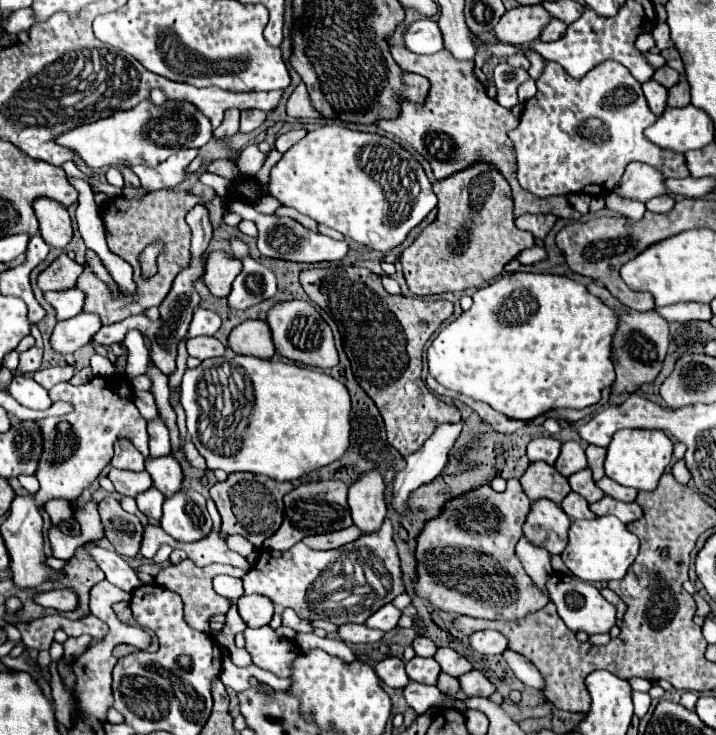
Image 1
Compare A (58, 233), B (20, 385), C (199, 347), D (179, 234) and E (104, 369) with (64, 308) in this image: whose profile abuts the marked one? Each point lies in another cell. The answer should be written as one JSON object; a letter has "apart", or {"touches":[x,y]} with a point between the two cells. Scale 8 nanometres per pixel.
{"A":"apart","B":"apart","C":"apart","D":{"touches":[84,296]},"E":"apart"}

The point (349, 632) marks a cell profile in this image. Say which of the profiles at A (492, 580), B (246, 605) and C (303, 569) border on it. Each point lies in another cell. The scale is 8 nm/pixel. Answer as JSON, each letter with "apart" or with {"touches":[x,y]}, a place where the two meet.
{"A":"apart","B":"apart","C":{"touches":[351,622]}}

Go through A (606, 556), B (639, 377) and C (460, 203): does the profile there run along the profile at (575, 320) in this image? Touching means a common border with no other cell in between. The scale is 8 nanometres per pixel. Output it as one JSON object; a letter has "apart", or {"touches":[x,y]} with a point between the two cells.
{"A":"apart","B":{"touches":[614,331]},"C":{"touches":[490,281]}}

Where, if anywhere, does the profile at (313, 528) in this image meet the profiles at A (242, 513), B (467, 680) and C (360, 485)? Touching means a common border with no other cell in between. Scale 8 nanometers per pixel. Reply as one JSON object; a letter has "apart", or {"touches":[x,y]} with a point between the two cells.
{"A":{"touches":[281,520]},"B":"apart","C":{"touches":[349,506]}}

